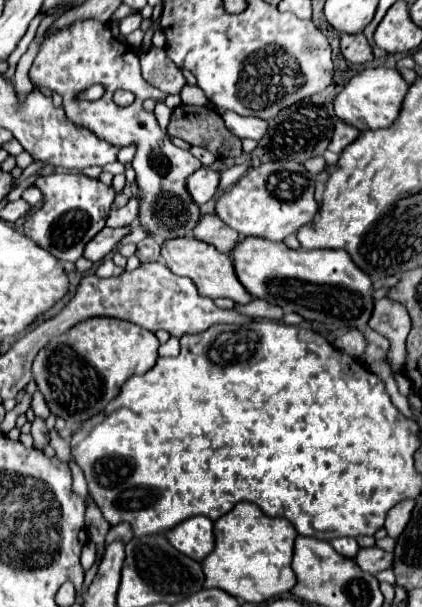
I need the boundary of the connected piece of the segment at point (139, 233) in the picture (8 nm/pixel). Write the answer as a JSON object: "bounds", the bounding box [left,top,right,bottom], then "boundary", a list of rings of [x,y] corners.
{"bounds":[123,222,149,244],"boundary":[[[133,222],[131,224],[131,232],[127,234],[127,236],[123,236],[123,244],[125,242],[133,242],[133,244],[137,244],[137,242],[141,242],[141,240],[145,240],[149,236],[149,232],[147,232],[147,228],[145,226],[141,226],[139,222]]]}

